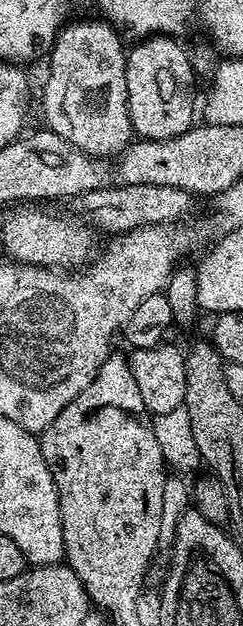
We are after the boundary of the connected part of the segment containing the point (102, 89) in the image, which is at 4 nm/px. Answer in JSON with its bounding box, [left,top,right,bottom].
[42,18,135,160]

